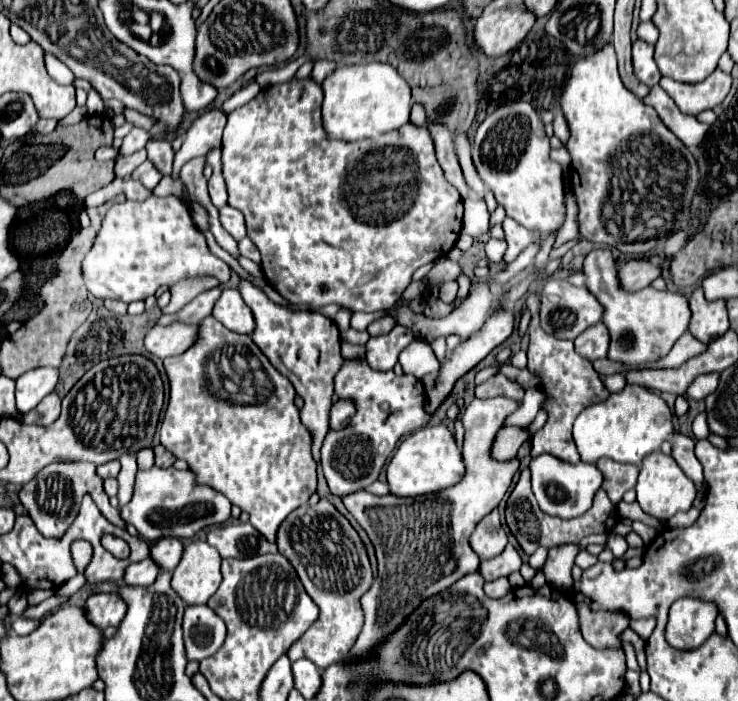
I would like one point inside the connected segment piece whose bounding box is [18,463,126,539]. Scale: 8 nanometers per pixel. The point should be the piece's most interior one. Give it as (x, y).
(52, 498)

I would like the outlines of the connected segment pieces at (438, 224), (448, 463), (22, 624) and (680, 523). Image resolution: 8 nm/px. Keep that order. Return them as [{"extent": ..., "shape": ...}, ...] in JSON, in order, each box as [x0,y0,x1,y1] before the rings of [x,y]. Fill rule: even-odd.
[{"extent":[222,79,462,313],"shape":[[[292,79],[288,83],[272,85],[262,89],[250,103],[234,109],[228,115],[228,123],[224,129],[222,137],[222,167],[224,167],[224,179],[228,185],[228,203],[236,209],[240,209],[246,217],[246,227],[248,227],[248,237],[256,243],[260,255],[262,255],[262,273],[270,281],[270,285],[276,287],[276,291],[290,303],[306,303],[312,307],[324,307],[330,303],[338,303],[342,307],[348,307],[350,311],[364,311],[364,313],[374,313],[374,311],[386,311],[390,309],[402,291],[410,285],[412,273],[442,255],[446,257],[462,229],[462,197],[444,181],[444,173],[436,161],[434,155],[434,145],[432,137],[426,127],[416,127],[414,123],[408,123],[392,133],[386,133],[378,139],[362,139],[362,141],[336,141],[326,137],[324,127],[322,127],[322,105],[324,93],[320,91],[320,83],[314,79]]]},{"extent":[388,425,464,497],"shape":[[[428,425],[408,435],[388,463],[388,487],[398,497],[416,497],[436,493],[456,485],[464,477],[462,451],[456,445],[452,431],[446,425]]]},{"extent":[14,617,38,635],"shape":[[[19,617],[14,619],[14,632],[16,635],[28,635],[28,633],[32,633],[36,627],[38,627],[38,621],[36,621],[36,619]]]},{"extent":[668,507,700,527],"shape":[[[692,507],[686,513],[676,513],[668,523],[670,523],[670,527],[688,527],[698,519],[698,515],[700,515],[700,511],[696,507]]]}]

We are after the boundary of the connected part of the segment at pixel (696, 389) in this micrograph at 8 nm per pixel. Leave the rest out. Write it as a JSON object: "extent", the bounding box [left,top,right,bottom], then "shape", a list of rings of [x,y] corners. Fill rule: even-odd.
{"extent":[686,373,720,401],"shape":[[[706,373],[702,377],[696,377],[696,381],[688,387],[688,393],[686,395],[692,397],[692,399],[696,399],[696,401],[700,401],[700,399],[704,399],[710,393],[716,391],[718,381],[720,381],[720,375],[718,373]]]}

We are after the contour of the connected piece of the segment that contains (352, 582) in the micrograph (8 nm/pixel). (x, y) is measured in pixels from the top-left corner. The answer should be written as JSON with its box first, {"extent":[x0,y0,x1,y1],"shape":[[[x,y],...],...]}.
{"extent":[276,499,372,669],"shape":[[[320,499],[314,507],[302,505],[294,509],[280,525],[276,543],[280,553],[296,569],[308,595],[320,607],[318,621],[288,649],[288,657],[292,661],[306,657],[318,669],[326,669],[348,655],[362,631],[364,613],[360,597],[372,585],[372,569],[364,543],[348,519],[328,499]]]}

